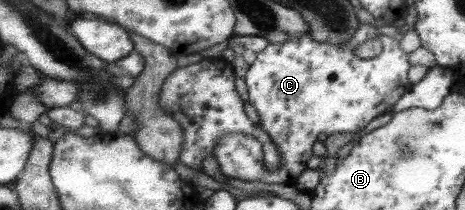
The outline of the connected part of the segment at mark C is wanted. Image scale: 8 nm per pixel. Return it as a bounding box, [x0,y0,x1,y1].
[213,24,412,184]

